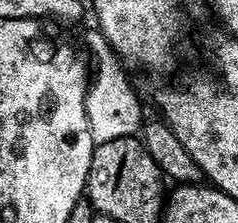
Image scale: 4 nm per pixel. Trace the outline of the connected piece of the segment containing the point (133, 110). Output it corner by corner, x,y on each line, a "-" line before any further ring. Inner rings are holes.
91,26
83,36
84,49
92,60
93,70
86,94
86,117
89,118
90,136
95,144
111,142
115,138
136,135
145,122
141,102
123,70
124,63
109,46
98,27
-
96,70
96,72
95,72

